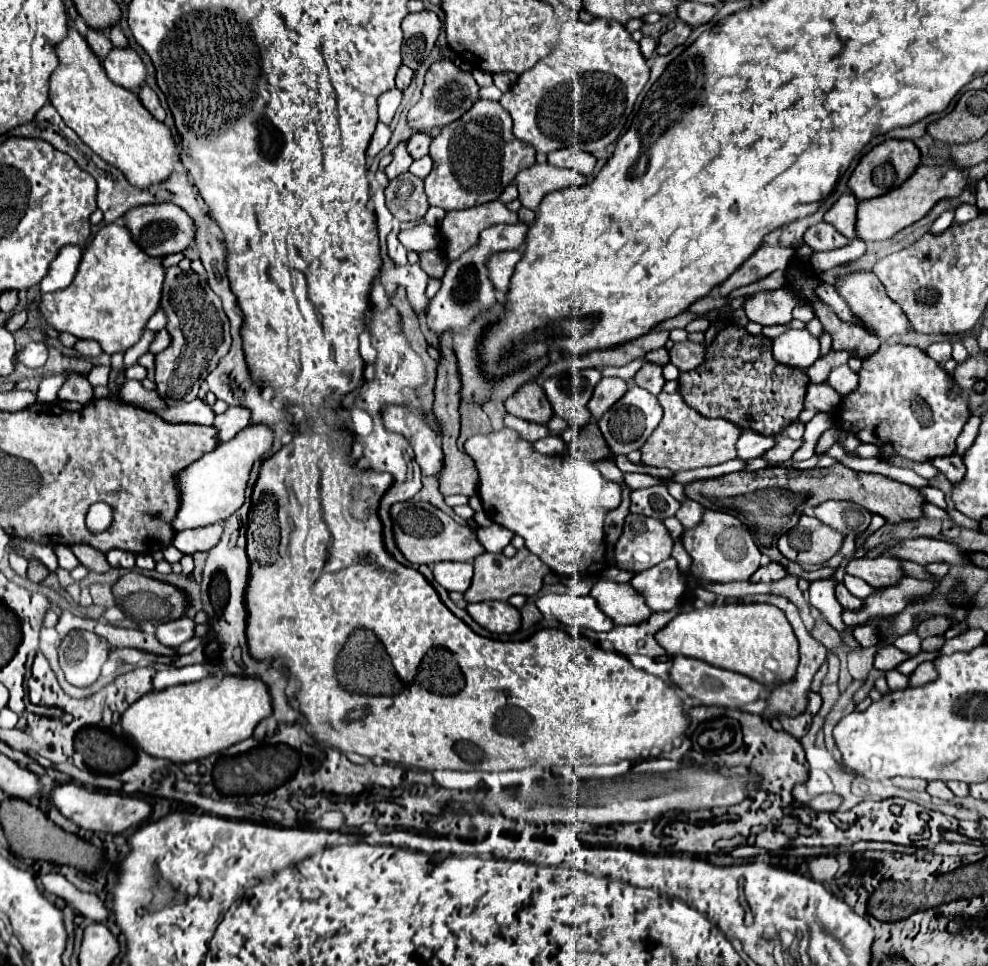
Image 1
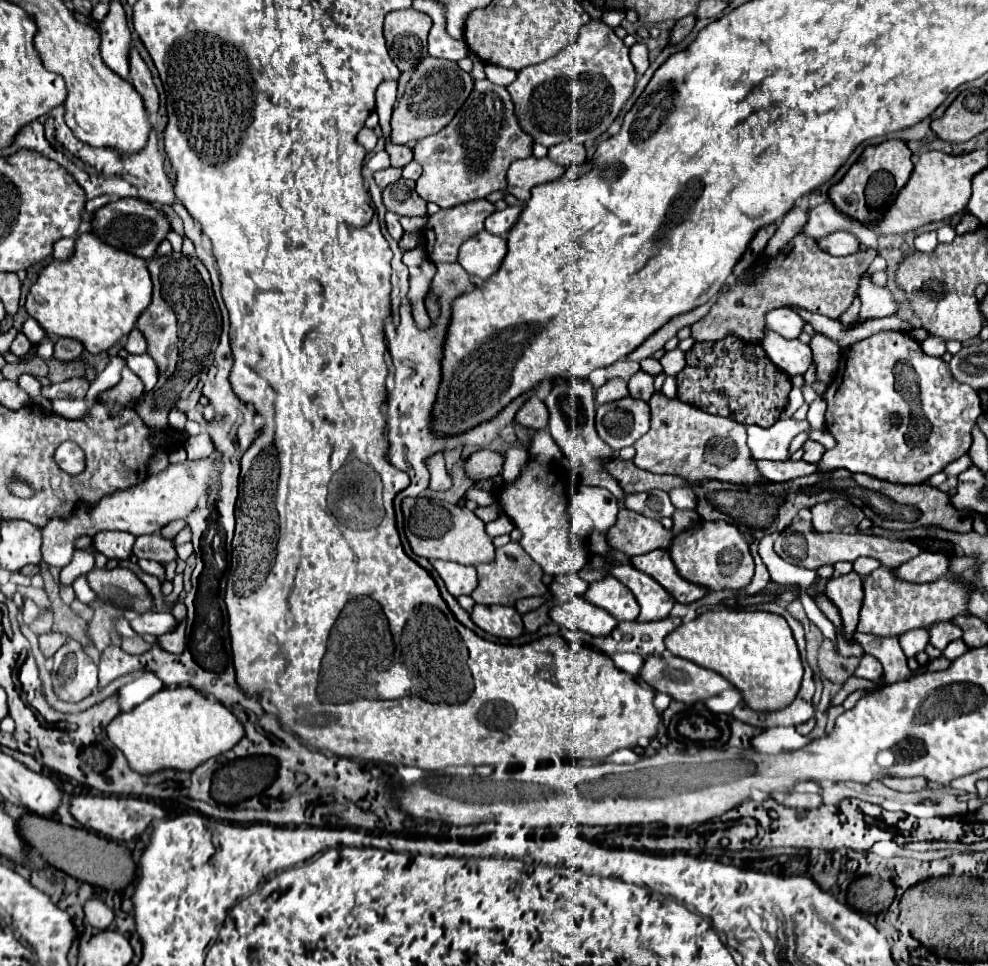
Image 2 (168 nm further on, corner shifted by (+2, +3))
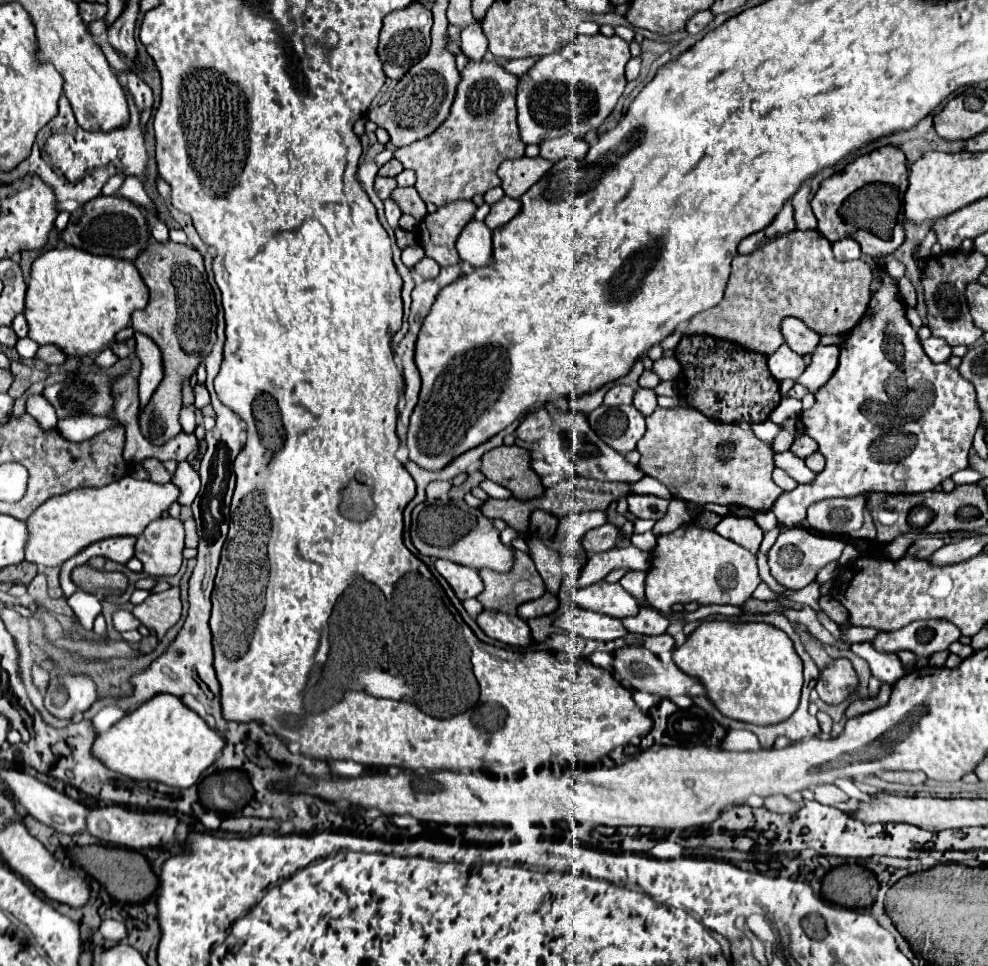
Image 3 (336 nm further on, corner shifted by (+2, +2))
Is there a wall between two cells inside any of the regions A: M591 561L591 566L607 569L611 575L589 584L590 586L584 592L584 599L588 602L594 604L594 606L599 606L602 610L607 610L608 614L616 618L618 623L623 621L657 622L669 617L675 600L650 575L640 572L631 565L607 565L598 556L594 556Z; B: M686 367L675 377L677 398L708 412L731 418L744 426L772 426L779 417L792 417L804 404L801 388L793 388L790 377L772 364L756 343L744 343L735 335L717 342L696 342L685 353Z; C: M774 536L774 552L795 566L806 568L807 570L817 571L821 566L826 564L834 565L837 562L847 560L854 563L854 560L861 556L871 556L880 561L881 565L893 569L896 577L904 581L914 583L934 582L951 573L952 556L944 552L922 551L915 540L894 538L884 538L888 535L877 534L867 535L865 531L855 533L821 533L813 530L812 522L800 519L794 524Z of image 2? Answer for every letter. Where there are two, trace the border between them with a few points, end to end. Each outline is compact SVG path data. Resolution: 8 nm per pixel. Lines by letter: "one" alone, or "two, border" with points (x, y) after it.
A: two, border (610, 575), (618, 578), (628, 588), (638, 603), (639, 613), (635, 620)
B: two, border (792, 387), (787, 393), (788, 397), (783, 407), (782, 415)
C: two, border (921, 550), (915, 556), (893, 569)

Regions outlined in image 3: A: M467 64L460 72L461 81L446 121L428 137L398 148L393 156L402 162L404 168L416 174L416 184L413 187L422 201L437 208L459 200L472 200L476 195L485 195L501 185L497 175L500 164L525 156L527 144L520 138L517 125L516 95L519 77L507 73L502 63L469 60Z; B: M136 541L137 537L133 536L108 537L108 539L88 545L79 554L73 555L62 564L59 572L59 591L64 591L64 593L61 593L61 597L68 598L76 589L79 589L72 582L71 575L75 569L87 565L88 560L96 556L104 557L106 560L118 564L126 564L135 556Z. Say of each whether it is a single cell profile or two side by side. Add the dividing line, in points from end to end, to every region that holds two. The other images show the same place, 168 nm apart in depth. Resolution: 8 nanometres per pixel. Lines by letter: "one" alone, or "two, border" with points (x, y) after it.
A: one
B: one

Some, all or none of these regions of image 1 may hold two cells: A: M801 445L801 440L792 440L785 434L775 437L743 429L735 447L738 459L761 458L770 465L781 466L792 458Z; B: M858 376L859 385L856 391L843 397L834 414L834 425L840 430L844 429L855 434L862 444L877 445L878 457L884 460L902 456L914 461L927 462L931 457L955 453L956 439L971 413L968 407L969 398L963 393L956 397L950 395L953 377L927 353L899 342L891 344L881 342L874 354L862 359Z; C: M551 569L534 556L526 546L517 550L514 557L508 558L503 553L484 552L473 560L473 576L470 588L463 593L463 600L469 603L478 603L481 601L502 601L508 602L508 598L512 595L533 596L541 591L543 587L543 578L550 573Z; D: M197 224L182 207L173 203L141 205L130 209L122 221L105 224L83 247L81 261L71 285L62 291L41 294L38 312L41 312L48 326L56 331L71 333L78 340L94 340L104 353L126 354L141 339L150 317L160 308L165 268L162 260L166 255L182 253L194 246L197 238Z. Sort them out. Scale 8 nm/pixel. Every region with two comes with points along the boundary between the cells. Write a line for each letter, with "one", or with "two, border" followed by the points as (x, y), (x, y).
A: two, border (776, 437), (773, 446), (761, 457)
B: one
C: one
D: two, border (122, 220), (131, 238), (143, 252), (162, 258)

